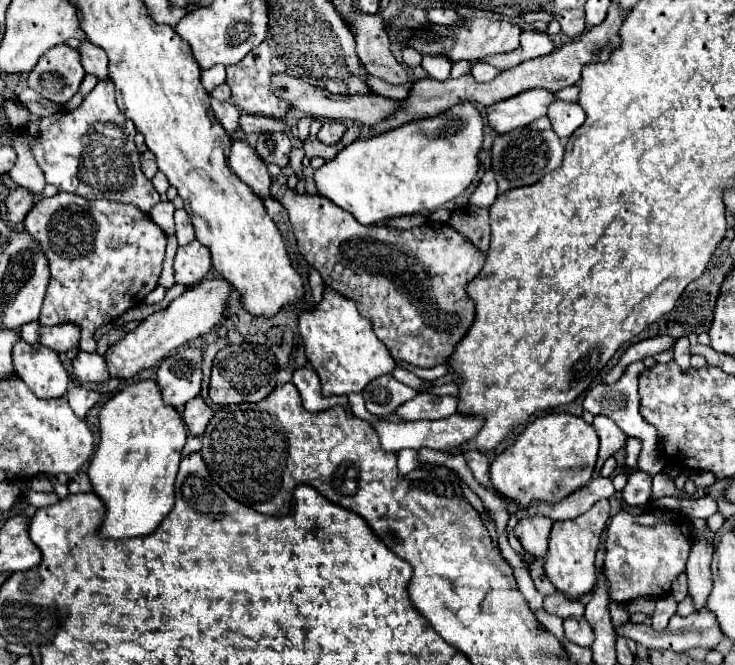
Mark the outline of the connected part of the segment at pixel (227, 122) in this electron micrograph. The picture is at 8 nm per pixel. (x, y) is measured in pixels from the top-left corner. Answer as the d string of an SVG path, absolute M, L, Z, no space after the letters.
M212 99L212 111L214 111L216 119L222 123L222 127L226 129L228 135L236 135L238 133L240 111L232 101L216 101L216 99Z

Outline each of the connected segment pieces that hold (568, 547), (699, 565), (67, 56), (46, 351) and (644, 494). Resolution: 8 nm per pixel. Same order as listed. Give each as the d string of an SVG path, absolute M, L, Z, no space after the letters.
M600 499L592 505L592 509L588 509L586 513L582 513L576 519L554 521L544 571L546 571L546 577L554 583L554 587L558 591L566 593L570 599L580 599L582 595L586 595L588 591L594 589L594 583L596 583L594 557L596 557L596 551L600 545L600 535L608 521L608 513L610 513L608 499Z
M696 539L688 557L686 575L688 575L688 593L694 599L694 607L702 609L712 589L712 575L710 575L710 561L712 561L714 547L708 545L704 539Z
M58 45L42 55L28 77L28 85L48 101L64 105L76 95L84 75L78 51L68 45Z
M20 339L12 351L14 373L30 387L38 399L64 397L68 391L68 373L58 353L44 345L28 345Z
M632 471L628 475L628 483L622 491L624 503L632 505L632 507L648 505L650 503L650 483L652 483L652 477L648 477L642 471Z

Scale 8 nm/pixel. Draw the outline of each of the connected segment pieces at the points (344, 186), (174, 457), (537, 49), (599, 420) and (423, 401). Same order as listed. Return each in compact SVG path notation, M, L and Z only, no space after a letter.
M462 103L450 107L446 113L438 113L436 117L426 117L418 121L410 121L398 129L374 135L370 139L358 139L352 145L344 147L334 159L330 159L324 167L316 169L314 181L318 193L330 199L334 205L352 213L358 223L374 225L384 219L402 217L402 215L418 215L422 211L436 211L460 197L474 181L480 159L478 153L482 149L484 123L480 111L472 103Z
M138 381L126 385L100 409L100 445L88 467L92 489L106 505L106 515L98 529L98 537L128 539L156 531L156 527L174 507L174 481L178 463L182 459L184 441L186 427L178 417L178 411L162 403L156 381Z
M524 31L522 33L522 41L520 47L508 55L494 55L494 57L486 57L484 61L490 65L496 65L500 71L510 69L526 59L532 57L540 57L540 55L548 55L554 49L552 39L546 33L536 33L536 31Z
M594 417L594 429L600 437L600 451L598 451L598 461L596 461L596 467L594 471L598 473L602 469L602 465L606 463L606 459L610 459L616 451L620 451L624 447L624 441L626 441L626 435L606 417Z
M418 393L414 399L402 403L396 415L402 421L420 421L420 419L444 419L456 413L456 397L434 397Z

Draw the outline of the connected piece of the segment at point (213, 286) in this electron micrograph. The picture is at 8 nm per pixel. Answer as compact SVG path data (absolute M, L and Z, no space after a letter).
M204 279L196 287L188 287L166 309L156 311L150 317L146 317L138 325L136 331L130 331L124 339L114 343L106 351L104 359L108 363L110 375L120 377L120 379L132 379L142 369L156 365L162 357L166 357L176 347L180 347L188 341L194 341L198 337L214 331L216 327L220 327L232 293L234 293L234 287L230 287L230 283L226 283L226 279Z

